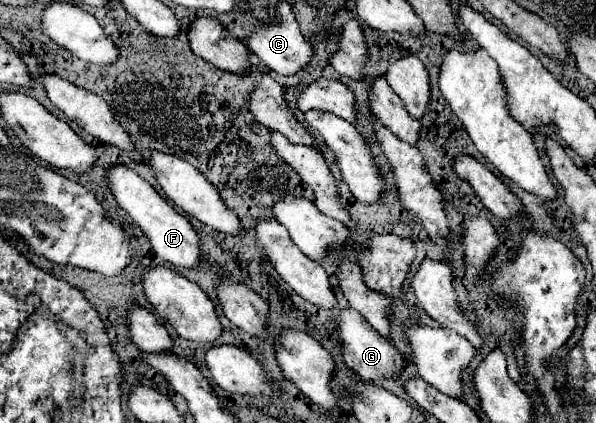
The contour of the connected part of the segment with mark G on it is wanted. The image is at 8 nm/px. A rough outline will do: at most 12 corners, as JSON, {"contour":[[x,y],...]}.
{"contour":[[358,311],[336,327],[342,357],[364,381],[400,377],[404,355]]}

